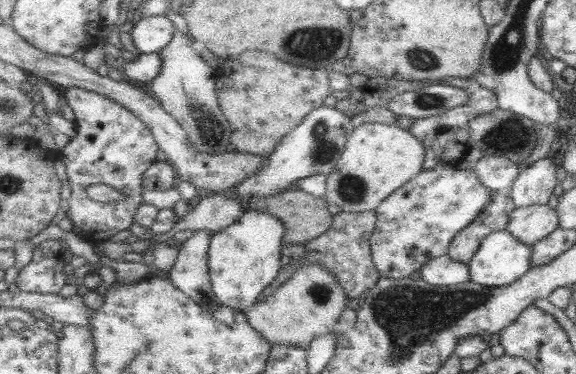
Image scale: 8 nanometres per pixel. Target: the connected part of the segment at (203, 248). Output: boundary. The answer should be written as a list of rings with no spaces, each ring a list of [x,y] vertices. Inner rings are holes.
[[[202,229],[178,244],[179,257],[169,272],[175,287],[186,292],[204,310],[211,312],[223,306],[214,293],[209,269],[209,250],[214,235],[214,232]]]

